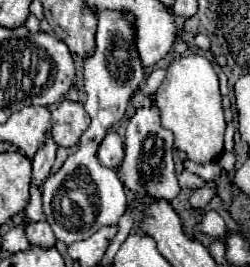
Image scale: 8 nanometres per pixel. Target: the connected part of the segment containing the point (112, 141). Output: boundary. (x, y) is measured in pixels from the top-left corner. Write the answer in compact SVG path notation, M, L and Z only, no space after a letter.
M109 132L103 142L99 144L99 150L97 150L97 158L103 166L107 168L117 168L123 160L123 140L119 138L119 134L115 132Z

